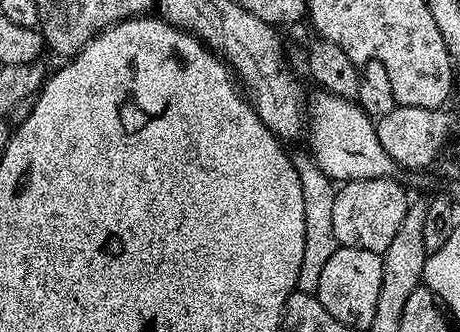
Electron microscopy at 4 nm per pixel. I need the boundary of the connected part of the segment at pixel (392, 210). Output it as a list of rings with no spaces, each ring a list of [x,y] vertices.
[[[397,178],[361,179],[341,184],[336,190],[335,208],[332,209],[332,227],[336,229],[336,241],[343,247],[368,249],[382,255],[392,237],[404,222],[404,213],[410,208],[411,200],[406,191],[397,183]]]

